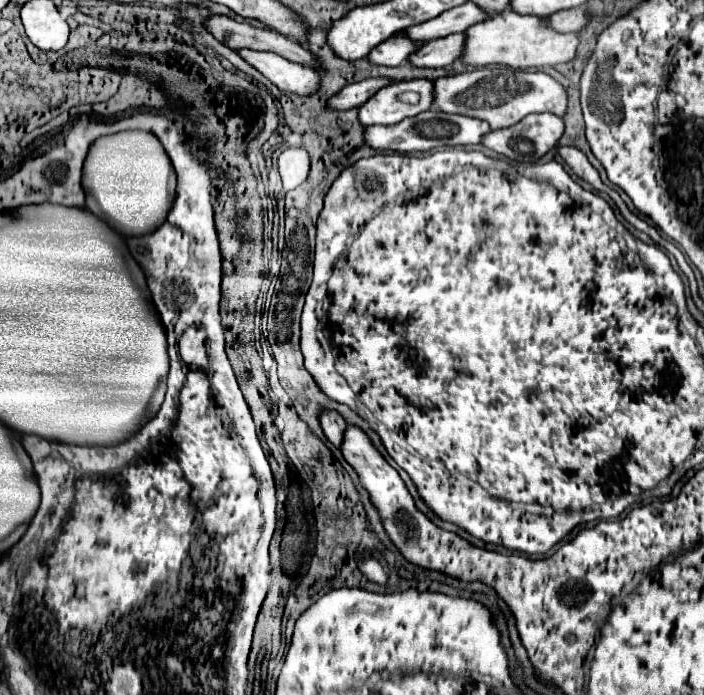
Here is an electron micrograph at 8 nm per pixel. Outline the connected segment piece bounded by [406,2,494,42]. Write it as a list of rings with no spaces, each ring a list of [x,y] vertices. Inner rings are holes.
[[[466,2],[458,8],[452,8],[452,10],[446,10],[442,12],[440,16],[436,16],[434,20],[428,20],[428,22],[422,22],[422,24],[416,24],[412,28],[408,28],[408,36],[412,40],[434,40],[434,38],[442,38],[442,36],[448,36],[448,34],[454,34],[454,32],[464,32],[466,28],[482,22],[482,20],[490,20],[494,14],[488,14],[484,12],[482,8],[478,8],[474,2]]]

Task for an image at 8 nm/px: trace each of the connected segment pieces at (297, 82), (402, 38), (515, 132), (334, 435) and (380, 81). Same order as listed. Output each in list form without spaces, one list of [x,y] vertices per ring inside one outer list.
[[[238,50],[238,52],[244,60],[248,60],[248,64],[260,70],[282,92],[312,96],[320,88],[320,74],[312,68],[292,64],[280,56],[274,56],[272,52],[252,52],[252,50]]]
[[[396,32],[394,36],[378,44],[378,48],[368,54],[368,60],[378,66],[400,66],[408,62],[410,54],[414,54],[418,48],[420,44],[412,42],[406,32]]]
[[[530,114],[516,126],[492,130],[484,136],[484,146],[514,160],[538,162],[552,150],[564,134],[564,120],[554,114]]]
[[[322,412],[320,424],[322,424],[322,430],[324,430],[326,438],[328,438],[336,448],[340,448],[340,446],[342,446],[342,440],[344,440],[344,432],[346,432],[346,422],[344,422],[344,418],[342,418],[338,412]]]
[[[368,78],[368,80],[354,82],[354,84],[342,88],[332,100],[328,100],[328,106],[334,108],[334,110],[358,108],[370,96],[374,96],[374,92],[378,92],[378,88],[384,88],[384,86],[390,86],[390,84],[394,84],[394,80],[388,80],[388,78]]]

